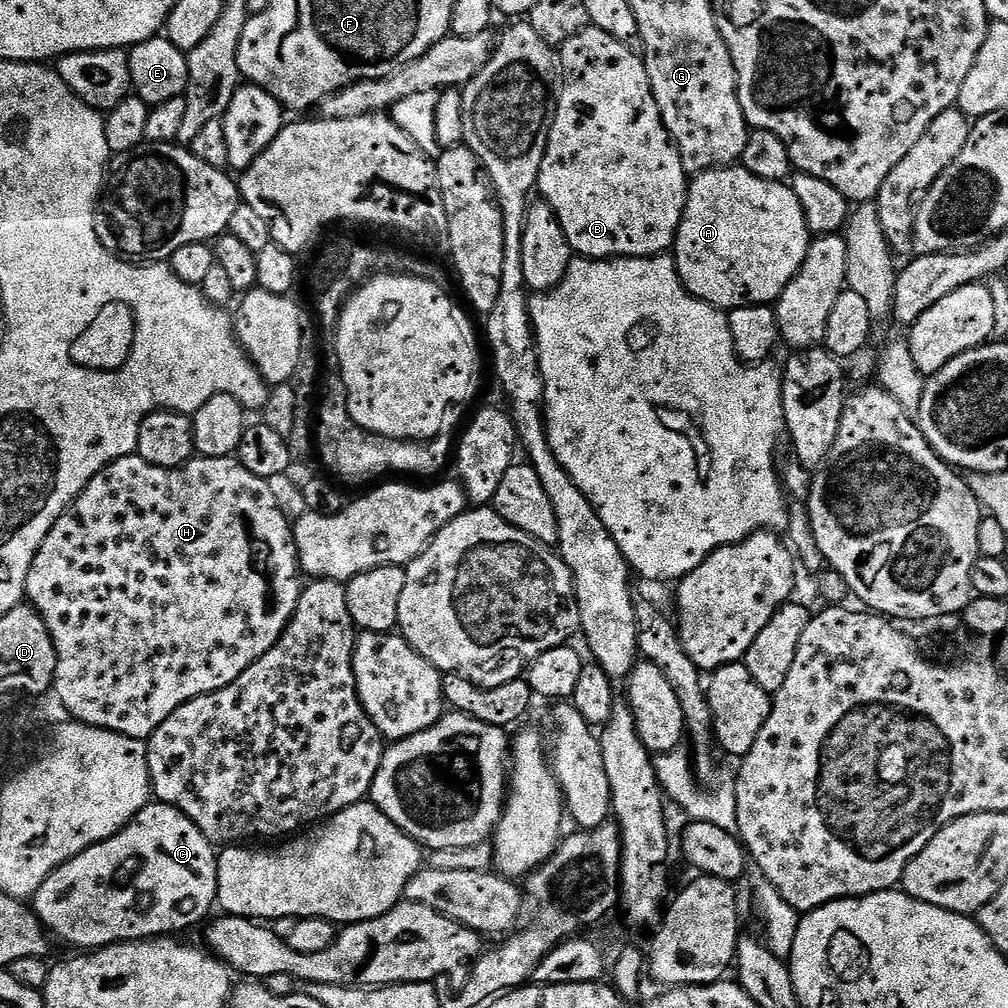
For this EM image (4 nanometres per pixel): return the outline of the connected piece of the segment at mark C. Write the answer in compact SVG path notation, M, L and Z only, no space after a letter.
M149 802L121 832L55 868L36 892L34 911L53 937L61 936L66 943L77 944L80 950L180 934L176 932L194 927L199 920L207 921L208 911L217 903L217 859L217 849L189 816L169 804Z

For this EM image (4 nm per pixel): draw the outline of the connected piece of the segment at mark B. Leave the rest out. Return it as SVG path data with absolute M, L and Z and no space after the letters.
M589 26L586 30L574 34L574 38L570 38L570 42L562 45L558 52L558 64L562 69L562 87L558 92L556 117L550 130L550 142L542 158L538 192L554 210L573 253L589 260L611 260L617 256L658 256L667 253L675 245L676 231L682 222L682 214L688 201L689 173L684 171L680 151L677 150L672 135L666 130L656 95L652 93L650 78L646 74L643 59L637 53L635 56L628 48L631 47L625 41L606 34L600 28Z

